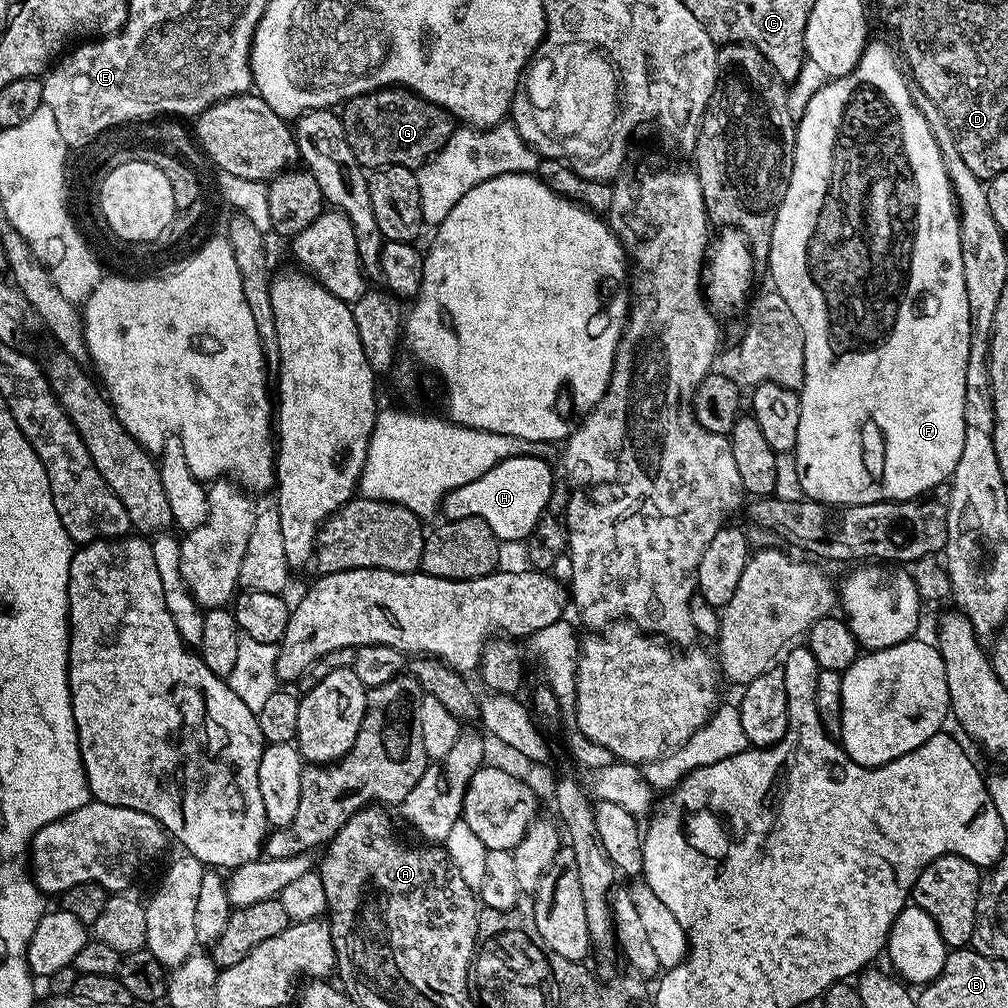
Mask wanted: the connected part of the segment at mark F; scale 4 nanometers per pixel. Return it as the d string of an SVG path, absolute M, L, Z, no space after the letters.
M873 39L865 48L858 66L845 76L837 76L829 79L826 84L812 98L806 106L796 125L796 149L794 150L794 166L790 174L790 182L786 190L786 198L782 198L782 206L778 206L778 218L774 222L774 234L770 238L770 254L768 255L767 275L776 279L774 290L786 298L786 306L790 306L794 318L798 318L798 326L804 331L804 384L798 389L802 414L798 418L798 442L794 449L797 460L798 482L804 491L804 496L810 500L818 500L825 505L851 506L854 504L873 504L879 500L909 500L921 494L931 493L940 483L951 481L954 470L958 466L958 458L962 458L962 441L966 439L966 422L964 421L964 407L966 406L966 362L970 358L970 334L972 323L970 322L970 302L966 302L966 274L962 274L962 242L960 241L960 213L956 206L956 195L952 193L952 183L946 174L944 159L940 153L938 142L926 122L926 118L918 110L913 89L907 75L900 73L896 65L898 56L892 53L892 48L882 41Z

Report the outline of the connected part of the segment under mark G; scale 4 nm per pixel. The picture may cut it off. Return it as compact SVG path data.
M393 86L367 92L347 101L342 108L344 129L354 158L368 170L397 164L416 170L446 143L454 131L453 117L445 108L423 100L417 92Z

